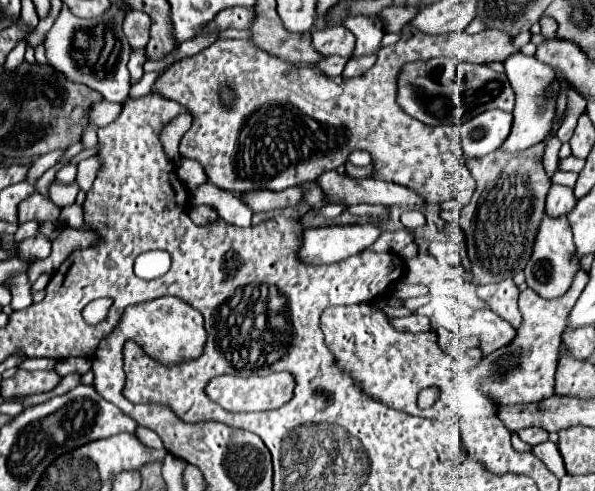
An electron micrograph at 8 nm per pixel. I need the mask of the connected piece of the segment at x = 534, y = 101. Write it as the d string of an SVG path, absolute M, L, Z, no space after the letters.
M516 52L516 56L510 56L504 62L506 68L506 76L516 92L516 108L514 108L514 122L512 122L512 132L508 134L508 140L504 140L504 144L500 146L500 150L504 152L520 152L526 150L538 142L544 140L544 136L548 134L552 120L554 120L554 108L546 108L546 100L544 100L544 90L546 86L556 80L556 72L552 68L548 68L546 64L538 62L534 56L524 56L522 52Z

